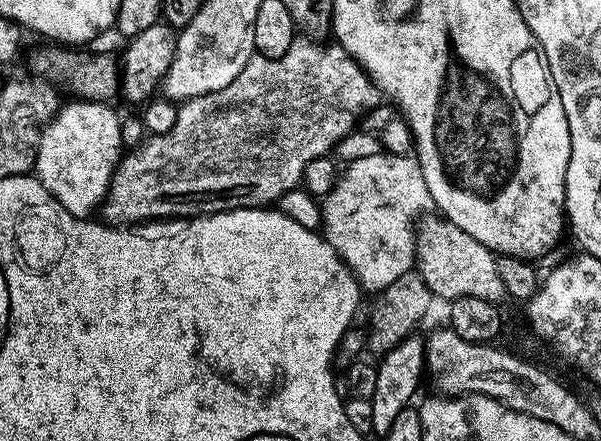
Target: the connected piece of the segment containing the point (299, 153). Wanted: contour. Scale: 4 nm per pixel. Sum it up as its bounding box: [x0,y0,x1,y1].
[102,37,378,225]

